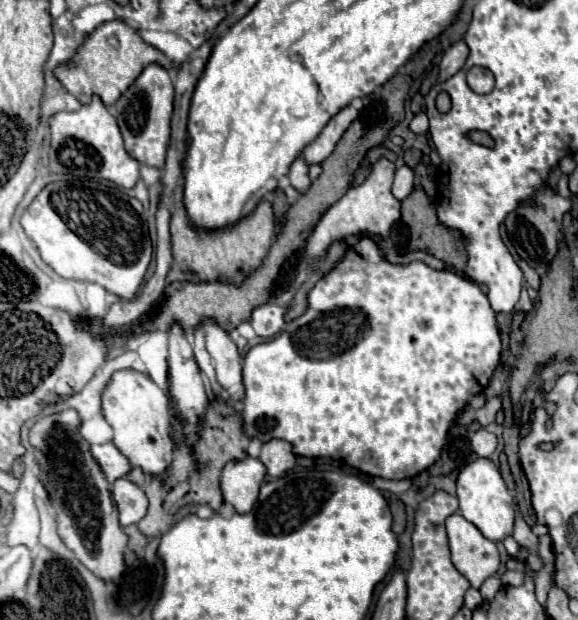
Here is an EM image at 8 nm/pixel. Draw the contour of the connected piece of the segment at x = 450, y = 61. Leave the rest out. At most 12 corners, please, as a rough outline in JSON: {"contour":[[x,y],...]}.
{"contour":[[463,40],[449,46],[439,64],[439,78],[463,68],[469,48]]}

